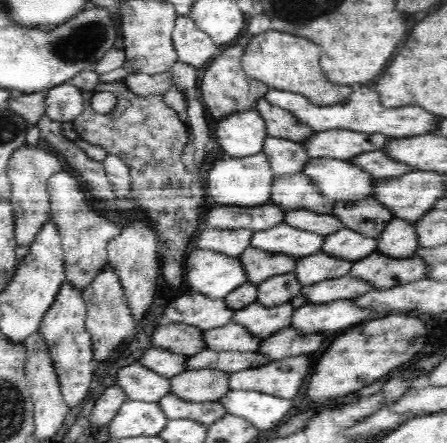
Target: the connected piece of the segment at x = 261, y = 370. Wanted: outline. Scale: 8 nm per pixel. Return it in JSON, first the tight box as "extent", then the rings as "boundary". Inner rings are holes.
{"extent":[229,353,315,399],"boundary":[[[306,353],[235,372],[229,381],[230,391],[254,390],[292,399],[306,384],[315,362],[313,353]]]}

